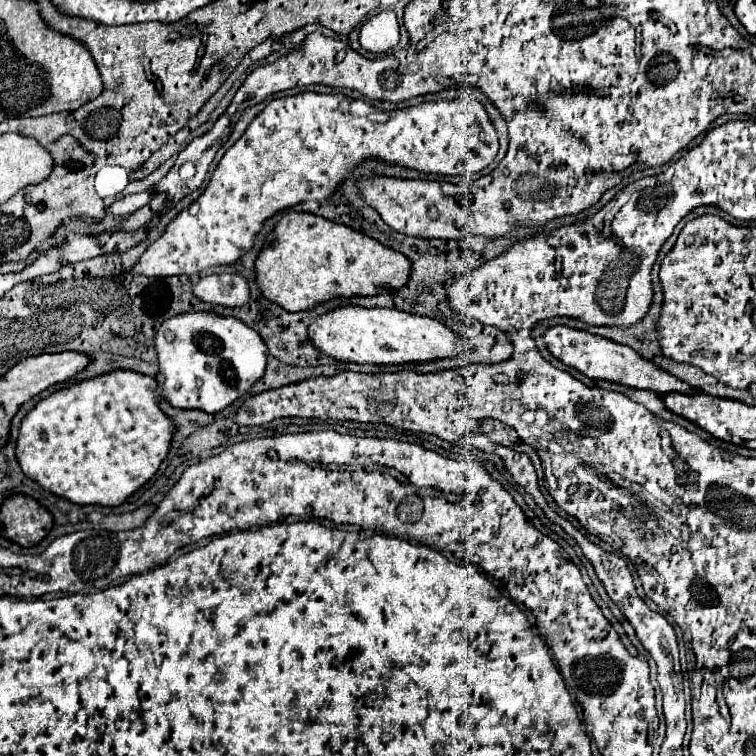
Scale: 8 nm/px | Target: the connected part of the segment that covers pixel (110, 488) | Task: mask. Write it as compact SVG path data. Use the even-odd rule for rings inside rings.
M116 370L40 400L20 428L16 456L22 472L74 504L120 506L158 472L176 434L176 424L160 410L156 388L152 376Z

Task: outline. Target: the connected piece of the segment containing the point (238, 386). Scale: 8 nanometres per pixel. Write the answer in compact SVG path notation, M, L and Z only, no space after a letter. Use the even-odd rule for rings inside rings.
M188 312L166 320L156 334L156 350L160 372L166 376L162 392L164 398L176 408L204 410L208 414L218 414L232 402L248 394L252 386L264 376L268 360L268 348L256 330L252 330L238 318L222 318L212 312Z

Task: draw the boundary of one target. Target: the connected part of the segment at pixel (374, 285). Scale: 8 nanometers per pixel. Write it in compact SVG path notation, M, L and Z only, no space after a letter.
M310 212L286 214L272 232L270 244L256 260L256 280L264 298L288 312L312 310L322 302L350 296L376 296L406 286L410 260L346 224Z

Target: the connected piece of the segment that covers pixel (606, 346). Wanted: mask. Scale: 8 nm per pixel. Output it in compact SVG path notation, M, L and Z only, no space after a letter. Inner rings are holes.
M552 326L552 328L548 328L546 334L544 334L544 340L546 340L550 352L558 360L562 360L566 366L576 368L578 372L582 372L588 378L594 378L594 380L602 378L602 380L624 384L624 386L632 386L632 388L640 388L640 390L650 390L650 392L656 392L660 396L666 396L668 392L698 394L698 390L694 390L690 384L678 380L676 376L672 376L668 372L664 372L662 368L658 368L650 360L642 358L630 346L616 344L612 340L600 338L600 336L592 336L590 332L574 330L574 328L568 328L568 326Z

